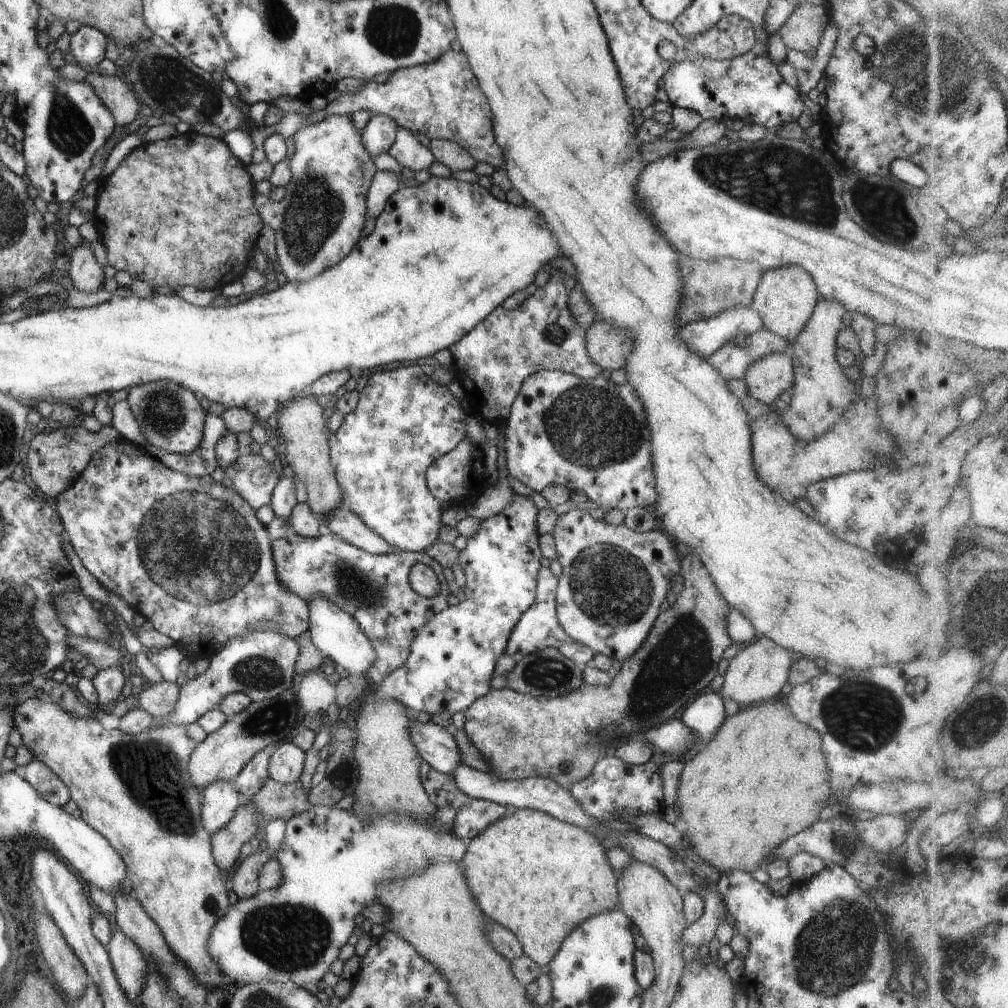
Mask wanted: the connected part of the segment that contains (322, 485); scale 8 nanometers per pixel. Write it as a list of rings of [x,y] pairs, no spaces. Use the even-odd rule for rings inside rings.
[[[304,393],[303,398],[283,408],[279,412],[277,422],[285,443],[285,460],[295,473],[295,478],[305,485],[306,504],[310,512],[319,520],[325,519],[333,510],[340,508],[341,494],[330,464],[329,433],[322,416],[322,408],[307,397],[308,395]]]

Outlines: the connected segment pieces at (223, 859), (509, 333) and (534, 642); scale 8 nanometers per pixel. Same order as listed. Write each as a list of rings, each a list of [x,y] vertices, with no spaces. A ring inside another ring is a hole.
[[[248,802],[236,809],[233,818],[223,828],[210,835],[210,854],[217,869],[226,872],[233,868],[241,845],[260,833],[261,821],[253,804]]]
[[[555,270],[541,288],[525,297],[521,306],[513,310],[497,306],[468,334],[448,347],[455,380],[463,389],[470,406],[469,413],[480,422],[505,423],[523,380],[543,368],[557,369],[583,379],[603,373],[586,356],[586,330],[575,323],[567,309],[564,279],[563,272]]]
[[[540,567],[536,575],[536,594],[534,602],[529,609],[518,619],[513,630],[507,638],[507,645],[503,654],[511,656],[515,662],[523,656],[530,653],[538,652],[546,647],[555,648],[562,656],[571,660],[575,665],[587,665],[590,659],[596,654],[587,646],[571,641],[567,634],[559,626],[556,618],[556,609],[554,604],[554,591],[558,578],[555,577],[550,568]]]

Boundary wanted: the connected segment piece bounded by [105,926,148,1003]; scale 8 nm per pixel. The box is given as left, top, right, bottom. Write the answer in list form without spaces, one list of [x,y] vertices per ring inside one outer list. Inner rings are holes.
[[[116,926],[105,947],[119,988],[125,992],[129,1002],[138,1003],[148,966],[146,960],[135,942],[131,942]]]

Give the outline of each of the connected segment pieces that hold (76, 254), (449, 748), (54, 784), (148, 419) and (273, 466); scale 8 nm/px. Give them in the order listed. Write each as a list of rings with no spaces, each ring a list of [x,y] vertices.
[[[83,241],[73,248],[70,255],[69,280],[71,280],[72,286],[81,292],[102,290],[105,280],[102,266],[91,254],[91,251],[96,247],[96,244]]]
[[[417,720],[410,721],[409,737],[422,761],[432,770],[453,777],[462,764],[453,733],[430,721],[425,724]]]
[[[31,760],[27,766],[23,766],[22,777],[26,779],[34,789],[38,791],[43,800],[49,804],[63,808],[65,802],[69,802],[70,792],[63,781],[42,762]]]
[[[151,381],[128,389],[125,399],[137,424],[140,425],[141,434],[145,436],[145,440],[149,444],[159,448],[159,450],[173,454],[189,454],[191,450],[195,451],[198,448],[199,442],[202,440],[207,411],[201,408],[201,404],[199,404],[194,393],[171,381]]]
[[[242,451],[238,458],[223,470],[224,476],[231,481],[234,492],[240,498],[243,498],[243,501],[247,502],[247,505],[253,510],[270,502],[273,488],[282,477],[281,464],[279,464],[277,458],[267,462],[260,455],[257,456],[246,451]]]

